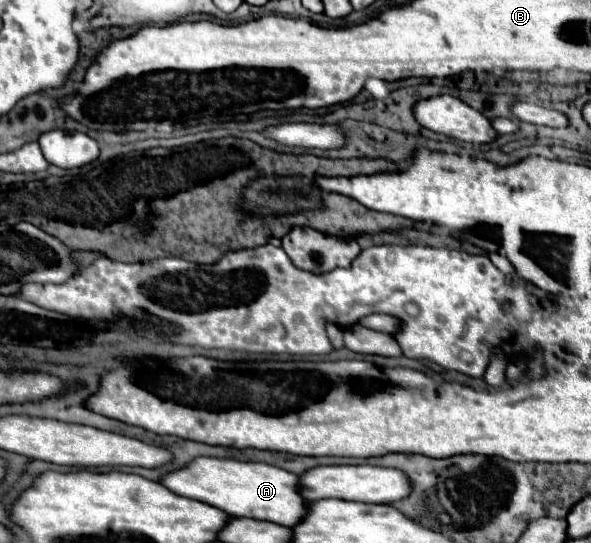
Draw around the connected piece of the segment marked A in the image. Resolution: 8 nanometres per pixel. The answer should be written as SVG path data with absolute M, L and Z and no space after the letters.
M195 457L187 467L177 471L169 471L159 481L175 495L183 495L189 499L203 501L211 507L221 509L223 513L231 511L247 511L247 513L231 513L231 517L251 517L257 515L283 515L283 517L259 517L259 521L271 521L283 527L295 525L305 513L305 499L295 491L297 477L289 471L267 463L245 463L237 459L217 459L217 457Z

